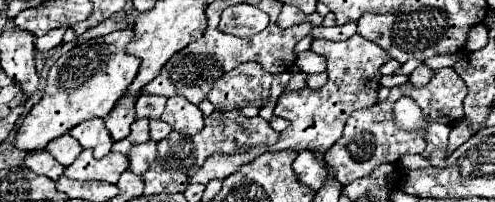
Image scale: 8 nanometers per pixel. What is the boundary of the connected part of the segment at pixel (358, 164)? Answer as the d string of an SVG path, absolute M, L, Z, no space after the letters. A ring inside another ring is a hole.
M405 82L403 86L391 88L391 94L387 100L377 102L369 108L357 110L349 116L343 136L325 152L325 162L333 168L335 178L339 184L347 186L357 178L365 178L369 172L373 172L379 164L385 162L397 162L401 156L405 154L419 154L425 150L425 140L421 132L407 132L407 130L399 130L393 124L393 104L401 98L401 96L409 96L409 98L417 98L417 94L421 92L421 88L413 86L411 82Z

